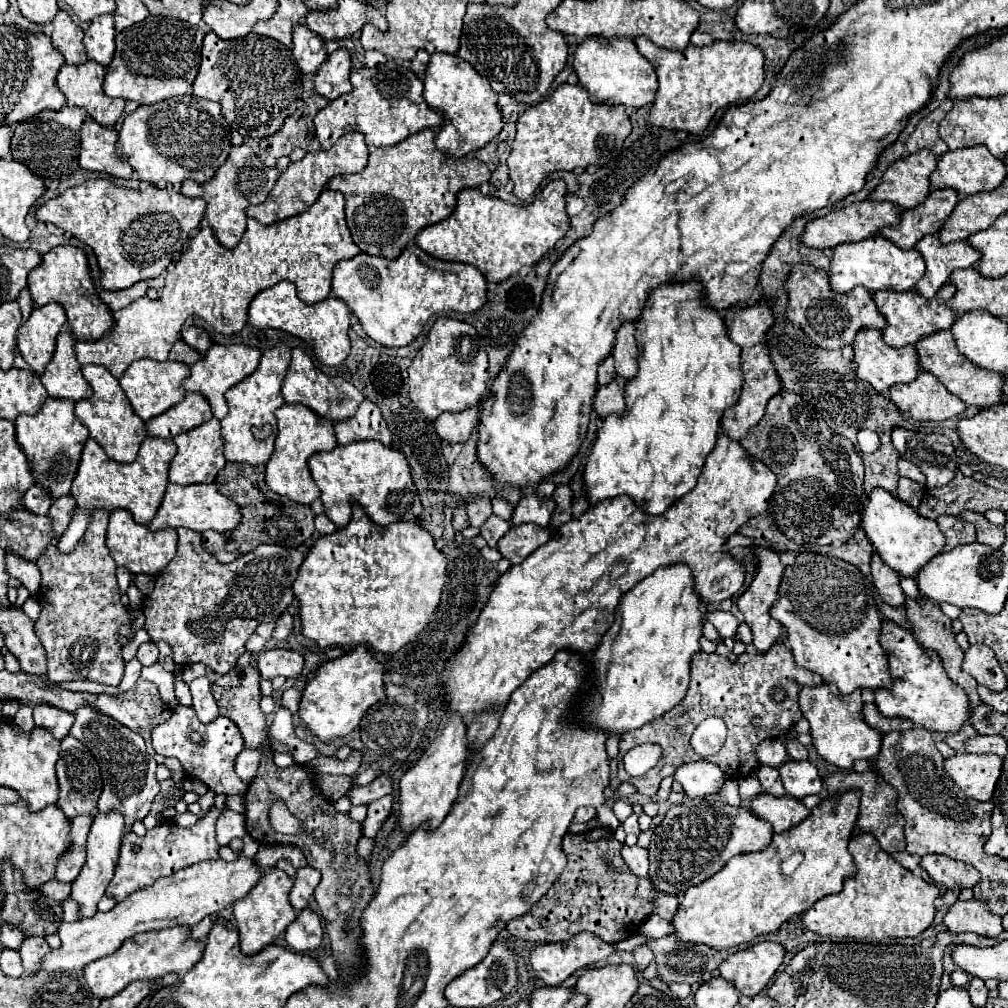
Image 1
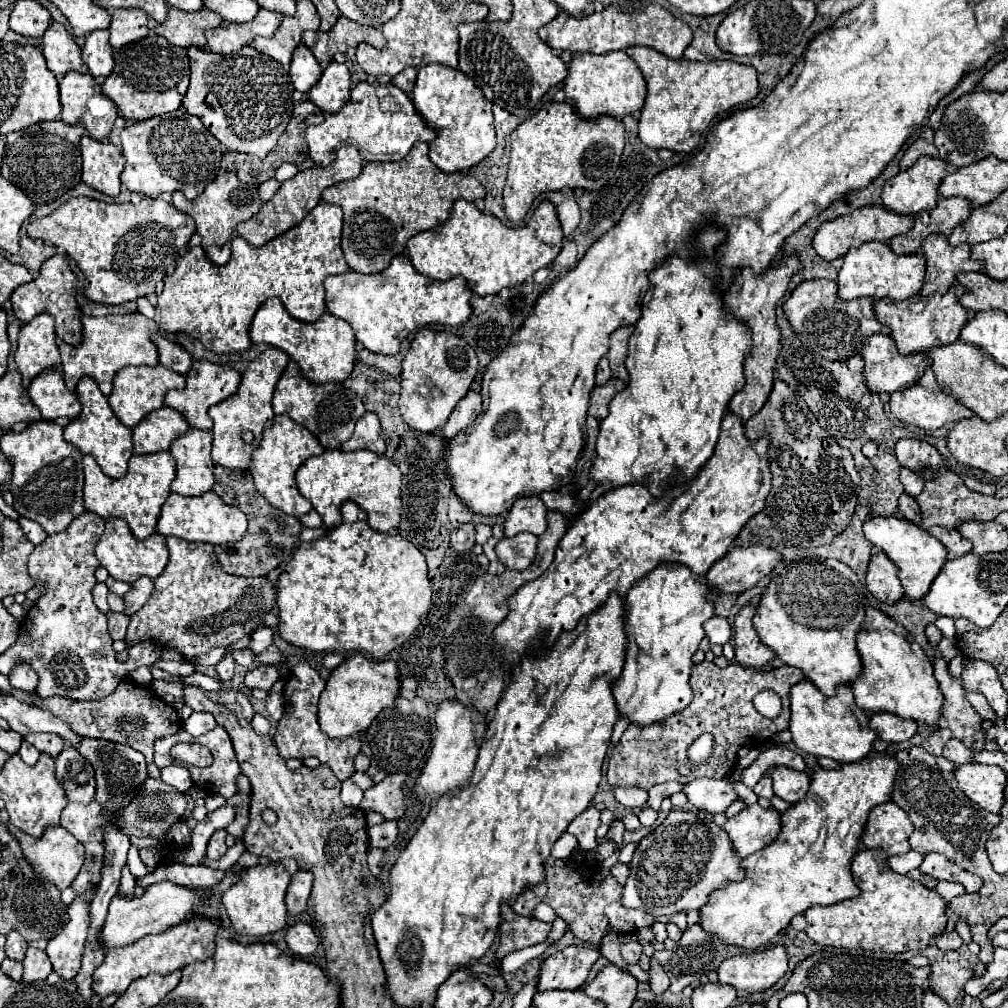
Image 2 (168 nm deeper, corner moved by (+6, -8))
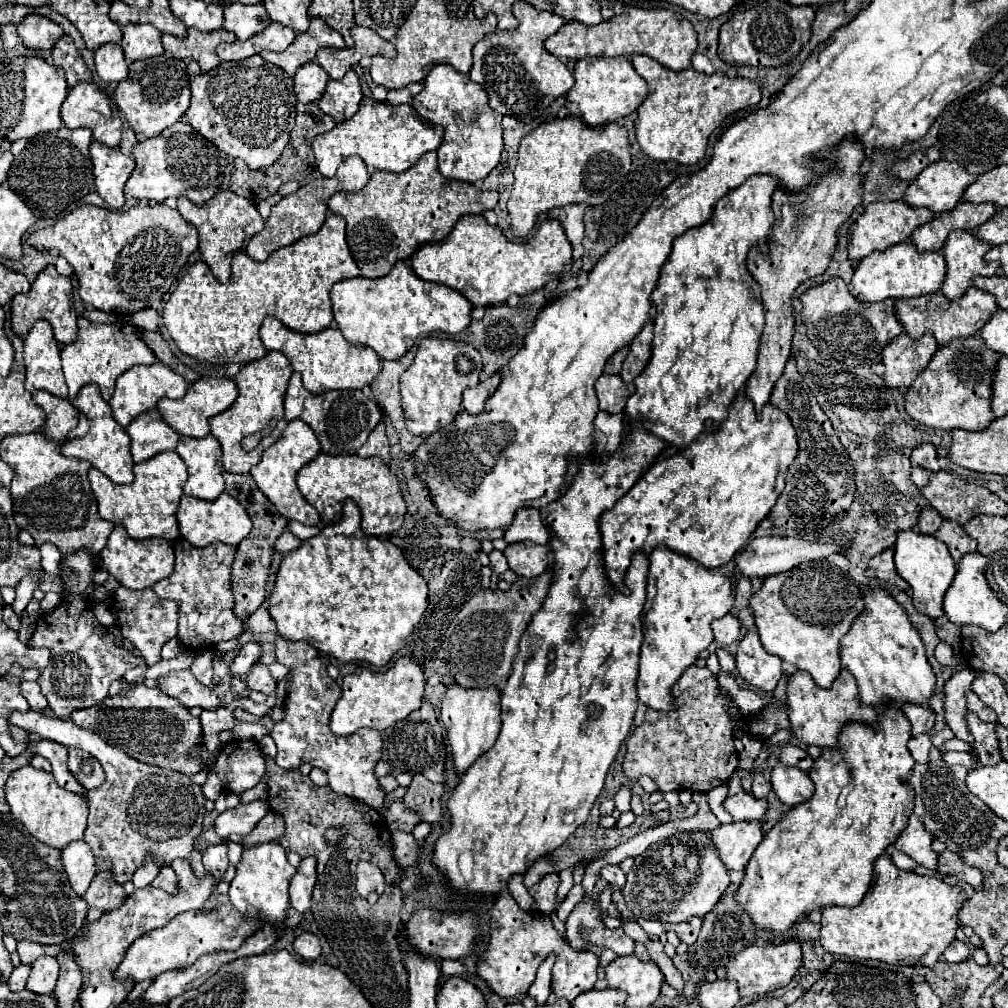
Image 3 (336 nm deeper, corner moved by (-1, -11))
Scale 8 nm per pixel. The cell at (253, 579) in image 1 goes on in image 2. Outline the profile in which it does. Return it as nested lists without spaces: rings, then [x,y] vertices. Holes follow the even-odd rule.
[[[167,537],[167,547],[169,563],[153,581],[155,591],[151,599],[131,615],[125,643],[127,647],[133,647],[143,639],[151,639],[161,647],[177,649],[183,659],[191,663],[195,663],[199,655],[223,647],[227,655],[215,669],[221,681],[229,681],[235,669],[229,645],[265,625],[265,615],[277,603],[277,581],[271,581],[267,575],[235,577],[225,573],[213,557],[213,545],[209,543],[187,543],[179,537]]]

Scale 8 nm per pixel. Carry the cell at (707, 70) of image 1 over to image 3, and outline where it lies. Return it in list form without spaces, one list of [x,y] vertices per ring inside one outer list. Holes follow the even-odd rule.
[[[634,54],[630,62],[648,84],[648,96],[636,110],[636,140],[644,154],[660,162],[672,160],[684,166],[696,164],[704,158],[706,142],[710,134],[722,124],[722,120],[732,112],[758,106],[762,98],[758,84],[746,78],[732,80],[724,74],[708,76],[696,72],[694,68],[672,72],[644,54]]]

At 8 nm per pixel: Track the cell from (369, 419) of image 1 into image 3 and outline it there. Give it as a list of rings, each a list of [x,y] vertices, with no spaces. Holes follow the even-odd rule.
[[[380,422],[372,434],[368,436],[368,440],[364,442],[364,446],[358,450],[358,456],[362,458],[368,458],[368,456],[380,456],[384,464],[390,462],[390,446],[388,446],[388,438],[386,438],[386,432],[384,432],[384,422]]]

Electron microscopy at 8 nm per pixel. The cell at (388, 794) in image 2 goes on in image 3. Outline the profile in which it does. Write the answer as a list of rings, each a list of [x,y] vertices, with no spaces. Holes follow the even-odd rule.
[[[422,774],[412,778],[412,784],[404,796],[404,804],[422,814],[424,822],[438,822],[444,812],[440,806],[440,796],[444,794],[442,784],[434,784],[426,780]]]

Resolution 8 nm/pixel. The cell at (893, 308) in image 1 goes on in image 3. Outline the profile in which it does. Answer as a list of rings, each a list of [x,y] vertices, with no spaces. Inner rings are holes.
[[[970,286],[968,292],[958,300],[950,300],[944,294],[934,292],[934,294],[926,294],[926,296],[902,298],[896,302],[896,318],[902,322],[902,326],[910,338],[918,340],[924,332],[932,332],[940,346],[946,346],[952,338],[964,338],[964,336],[978,334],[996,310],[998,310],[998,304],[996,304],[994,296],[990,296],[988,292],[982,292],[974,286]]]

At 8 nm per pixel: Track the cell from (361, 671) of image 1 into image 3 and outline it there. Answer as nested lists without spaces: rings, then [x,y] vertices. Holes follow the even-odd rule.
[[[402,656],[396,660],[396,664],[386,672],[374,672],[368,668],[360,668],[342,680],[342,698],[338,700],[332,718],[330,728],[338,736],[350,736],[350,732],[356,732],[360,728],[376,728],[386,730],[406,718],[410,712],[418,710],[424,696],[424,674],[422,668],[412,662],[408,656]]]

